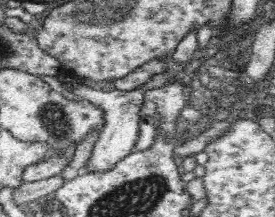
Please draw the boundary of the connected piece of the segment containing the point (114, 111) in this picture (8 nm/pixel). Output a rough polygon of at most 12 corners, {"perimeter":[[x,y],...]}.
{"perimeter":[[156,74],[130,91],[63,82],[103,110],[85,170],[104,172],[133,151],[146,90],[175,82]]}

